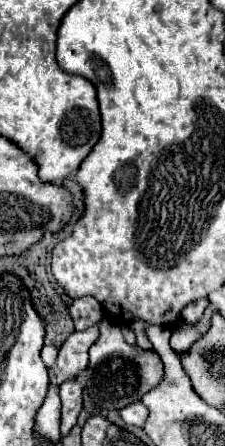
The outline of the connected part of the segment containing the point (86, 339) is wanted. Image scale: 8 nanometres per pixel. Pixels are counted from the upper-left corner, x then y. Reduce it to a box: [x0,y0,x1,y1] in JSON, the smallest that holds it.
[50,325,98,385]

